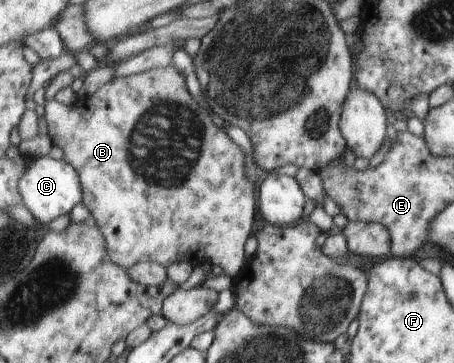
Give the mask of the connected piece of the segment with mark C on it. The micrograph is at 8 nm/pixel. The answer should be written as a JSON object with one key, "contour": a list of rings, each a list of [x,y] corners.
{"contour":[[[45,156],[30,161],[27,175],[21,181],[21,191],[25,198],[25,205],[34,213],[34,216],[43,224],[53,223],[55,219],[70,214],[79,203],[84,203],[85,191],[81,183],[81,175],[75,166],[65,157],[53,159]]]}

